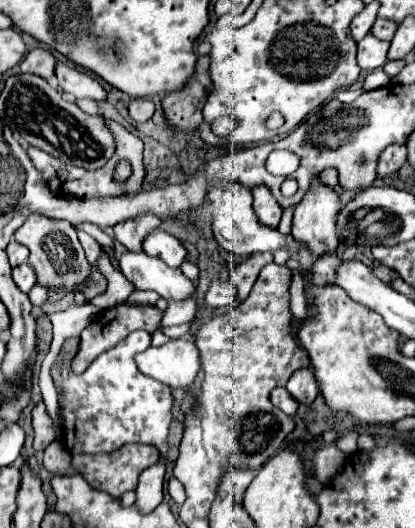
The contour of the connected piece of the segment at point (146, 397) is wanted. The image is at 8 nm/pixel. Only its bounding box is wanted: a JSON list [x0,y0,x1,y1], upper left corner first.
[50,330,172,512]

